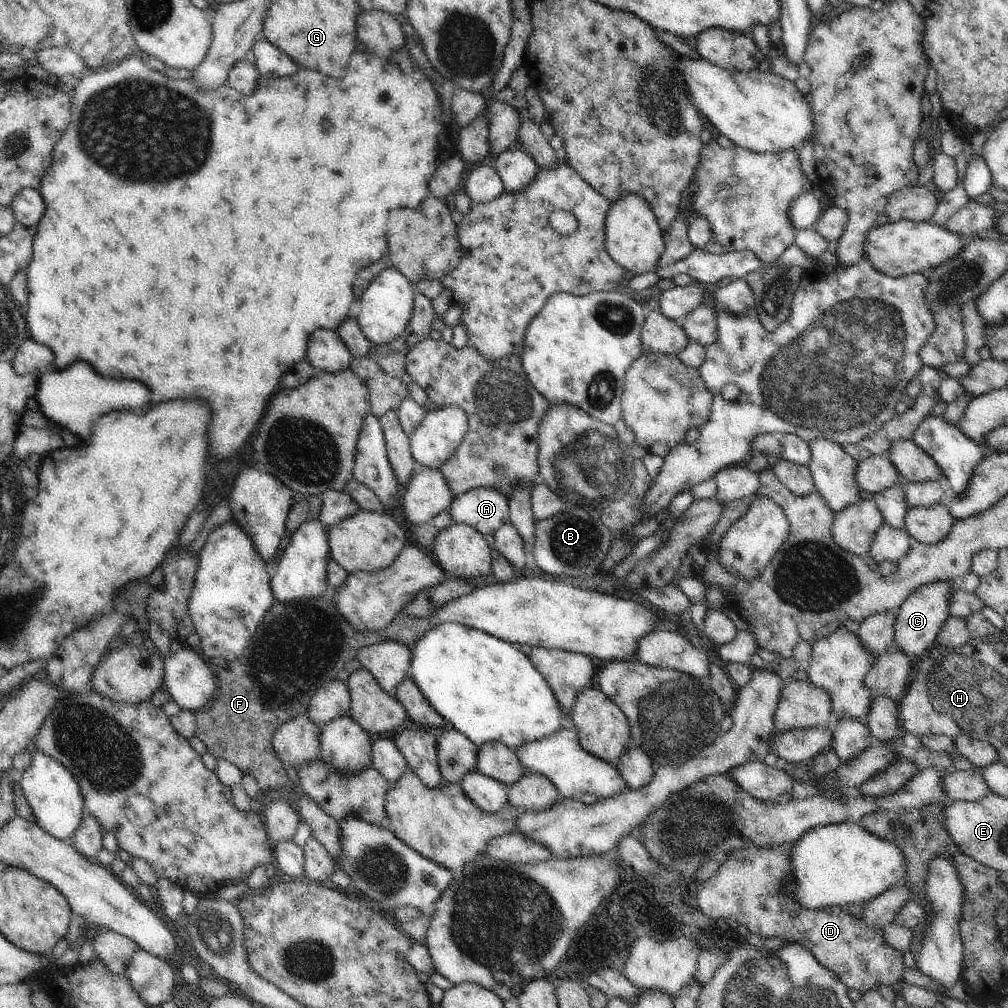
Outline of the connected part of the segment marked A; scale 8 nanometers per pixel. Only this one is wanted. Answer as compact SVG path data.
M476 487L458 495L449 509L455 523L473 526L488 538L507 522L509 500L496 487Z

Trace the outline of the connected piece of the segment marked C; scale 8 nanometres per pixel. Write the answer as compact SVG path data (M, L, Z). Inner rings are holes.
M958 580L931 582L914 590L896 611L893 648L900 649L908 658L923 658L936 645L938 633L951 616L949 610L955 586L960 586Z

